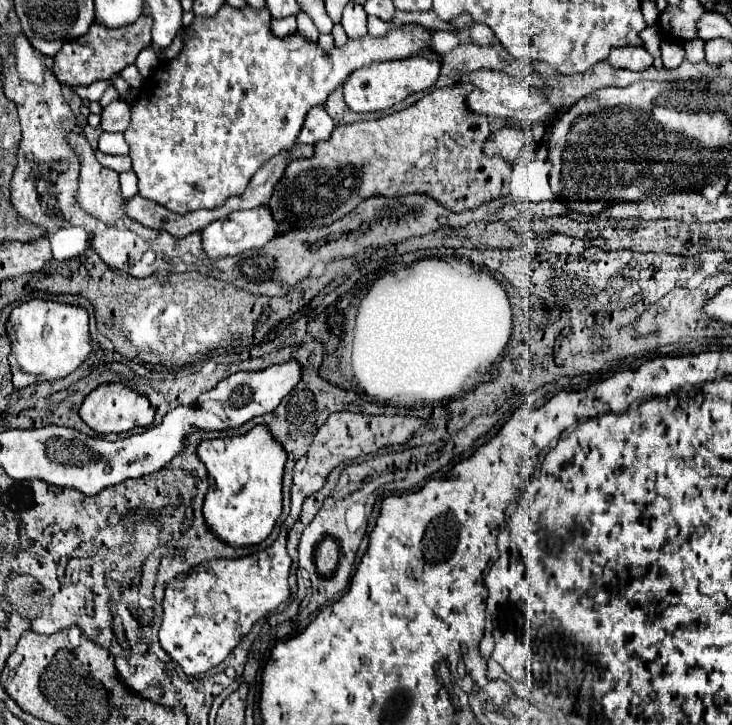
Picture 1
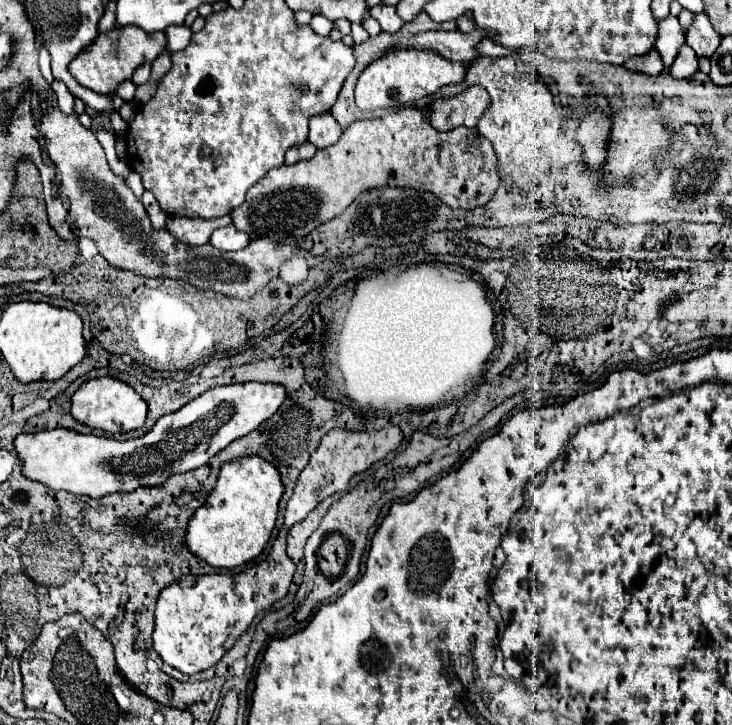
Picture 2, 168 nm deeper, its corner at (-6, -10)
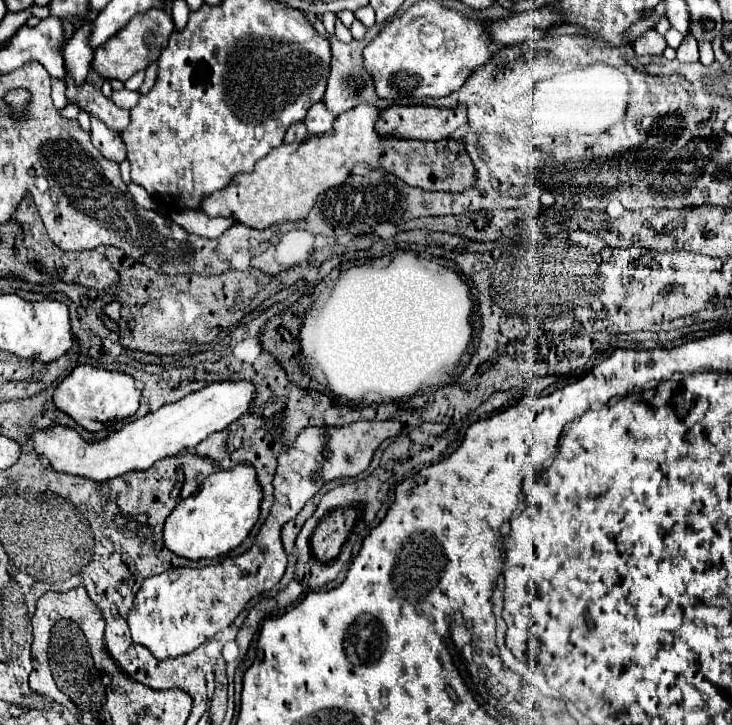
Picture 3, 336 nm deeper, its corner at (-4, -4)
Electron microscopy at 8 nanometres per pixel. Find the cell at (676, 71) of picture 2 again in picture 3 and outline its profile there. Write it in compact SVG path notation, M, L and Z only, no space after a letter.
M685 37L681 47L677 49L677 59L683 63L693 63L699 61L699 51L697 51L697 41L693 37Z

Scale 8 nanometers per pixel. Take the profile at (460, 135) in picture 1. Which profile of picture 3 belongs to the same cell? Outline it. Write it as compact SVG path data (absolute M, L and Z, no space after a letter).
M359 105L341 113L329 133L311 135L305 141L283 143L279 149L259 159L251 173L239 173L225 189L205 195L201 199L201 211L209 217L231 217L253 229L301 221L311 211L315 197L329 187L341 185L357 163L385 169L405 183L427 191L465 191L473 187L475 169L465 151L441 151L447 143L379 139L373 129L377 115L379 111L371 105Z

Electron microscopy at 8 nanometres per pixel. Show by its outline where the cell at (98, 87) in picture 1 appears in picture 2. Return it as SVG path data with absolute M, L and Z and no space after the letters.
M40 44L39 49L39 67L44 78L51 85L55 81L55 77L51 71L51 57L47 49L43 47L43 44Z

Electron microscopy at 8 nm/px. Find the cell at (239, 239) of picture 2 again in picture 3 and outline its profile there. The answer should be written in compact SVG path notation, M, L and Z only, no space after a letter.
M181 209L169 215L177 225L181 225L187 233L199 235L199 237L209 237L215 239L219 237L219 233L223 233L223 229L229 229L229 225L233 223L227 217L207 217L205 213L197 211L197 209Z

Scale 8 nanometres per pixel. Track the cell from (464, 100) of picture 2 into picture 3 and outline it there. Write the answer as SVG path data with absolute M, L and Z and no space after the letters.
M393 105L379 113L379 121L375 123L375 131L379 137L397 137L397 139L415 139L415 141L441 141L451 137L459 127L467 123L467 115L463 107L455 109L437 109L437 107L403 107Z

